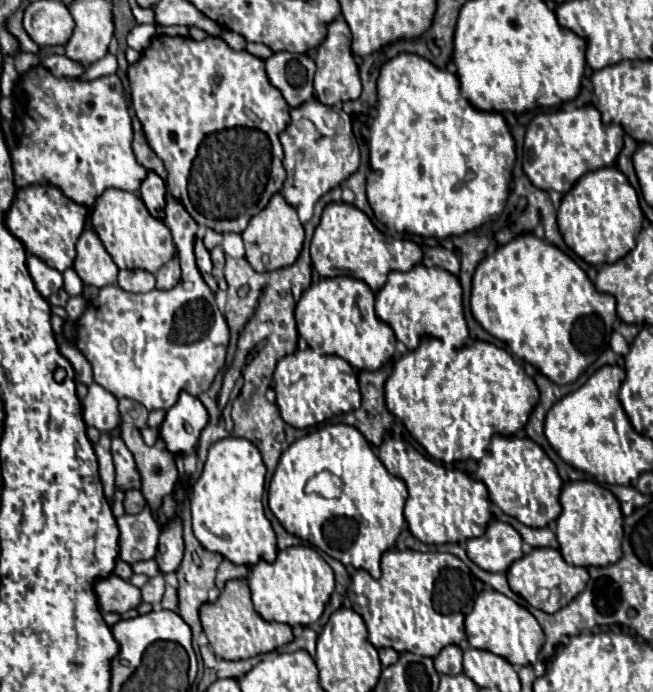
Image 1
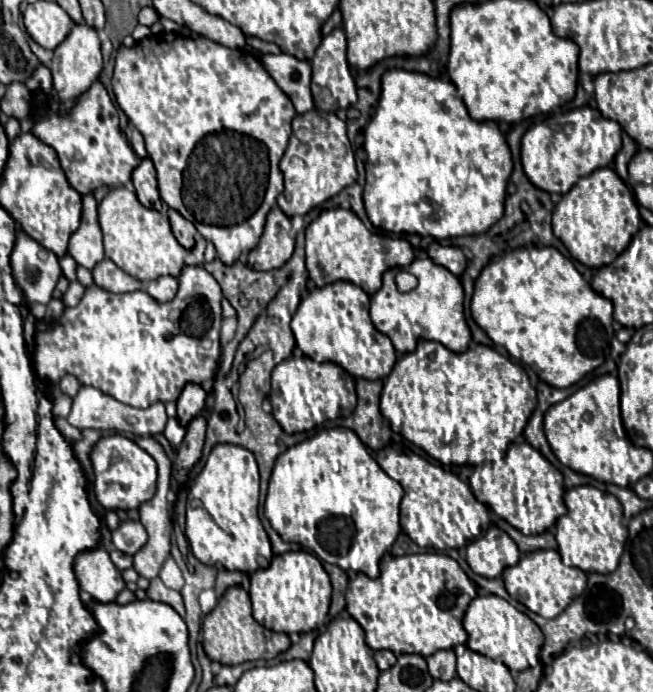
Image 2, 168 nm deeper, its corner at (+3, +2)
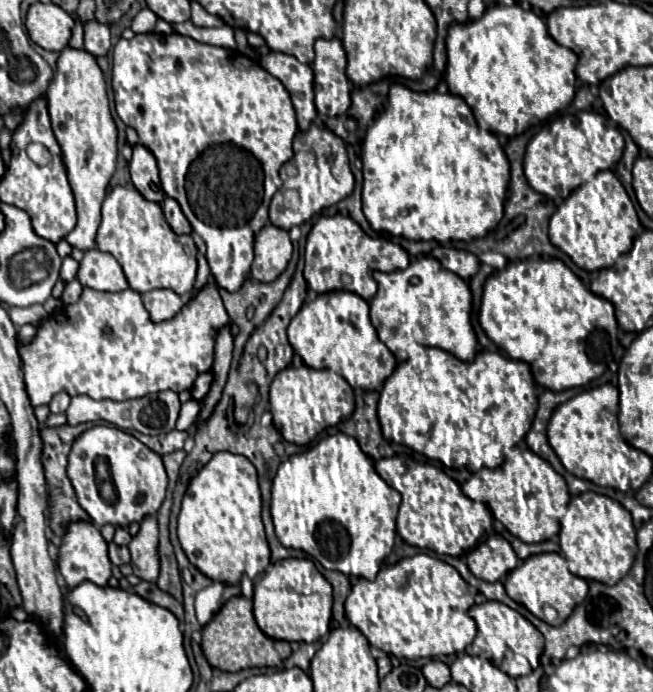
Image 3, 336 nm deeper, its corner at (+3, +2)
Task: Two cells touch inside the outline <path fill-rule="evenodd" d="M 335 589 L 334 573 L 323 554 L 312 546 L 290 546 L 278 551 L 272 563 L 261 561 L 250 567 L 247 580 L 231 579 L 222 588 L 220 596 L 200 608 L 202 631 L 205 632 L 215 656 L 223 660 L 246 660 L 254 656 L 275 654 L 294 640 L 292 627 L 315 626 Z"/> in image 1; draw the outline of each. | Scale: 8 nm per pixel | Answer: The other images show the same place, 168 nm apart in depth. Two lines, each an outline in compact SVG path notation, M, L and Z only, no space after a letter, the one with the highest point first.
M290 546L278 551L272 563L261 561L250 567L247 579L253 606L267 622L289 626L315 626L335 589L334 573L323 554L312 546Z
M229 580L215 601L200 608L200 618L210 648L215 656L223 660L246 660L258 655L275 654L294 640L292 626L267 622L257 614L247 580Z

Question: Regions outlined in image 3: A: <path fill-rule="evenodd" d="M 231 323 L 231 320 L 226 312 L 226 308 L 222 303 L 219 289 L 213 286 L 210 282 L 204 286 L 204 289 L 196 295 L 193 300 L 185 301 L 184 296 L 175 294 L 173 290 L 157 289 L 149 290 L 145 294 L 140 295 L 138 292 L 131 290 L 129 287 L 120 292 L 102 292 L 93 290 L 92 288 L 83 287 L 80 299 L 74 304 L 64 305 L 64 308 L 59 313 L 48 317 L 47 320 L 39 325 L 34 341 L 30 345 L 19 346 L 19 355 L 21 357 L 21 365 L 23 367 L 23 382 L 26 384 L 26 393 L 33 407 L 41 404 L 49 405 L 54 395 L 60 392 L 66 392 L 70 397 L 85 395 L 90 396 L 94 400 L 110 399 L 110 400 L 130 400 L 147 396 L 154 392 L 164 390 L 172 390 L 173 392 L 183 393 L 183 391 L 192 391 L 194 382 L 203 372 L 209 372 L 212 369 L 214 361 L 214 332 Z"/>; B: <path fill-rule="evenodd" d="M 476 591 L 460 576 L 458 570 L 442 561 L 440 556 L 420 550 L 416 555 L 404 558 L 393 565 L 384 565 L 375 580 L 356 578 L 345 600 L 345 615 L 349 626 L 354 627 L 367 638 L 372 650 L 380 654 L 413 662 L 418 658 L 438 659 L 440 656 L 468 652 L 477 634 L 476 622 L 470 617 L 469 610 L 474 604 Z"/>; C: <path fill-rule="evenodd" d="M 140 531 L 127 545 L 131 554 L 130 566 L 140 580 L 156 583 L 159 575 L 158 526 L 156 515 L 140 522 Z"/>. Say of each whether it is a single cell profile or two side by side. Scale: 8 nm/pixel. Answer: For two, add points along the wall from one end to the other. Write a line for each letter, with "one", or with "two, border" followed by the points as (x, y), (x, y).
A: two, border (141, 295), (146, 313), (156, 322), (168, 320), (179, 311), (185, 301)
B: one
C: one

